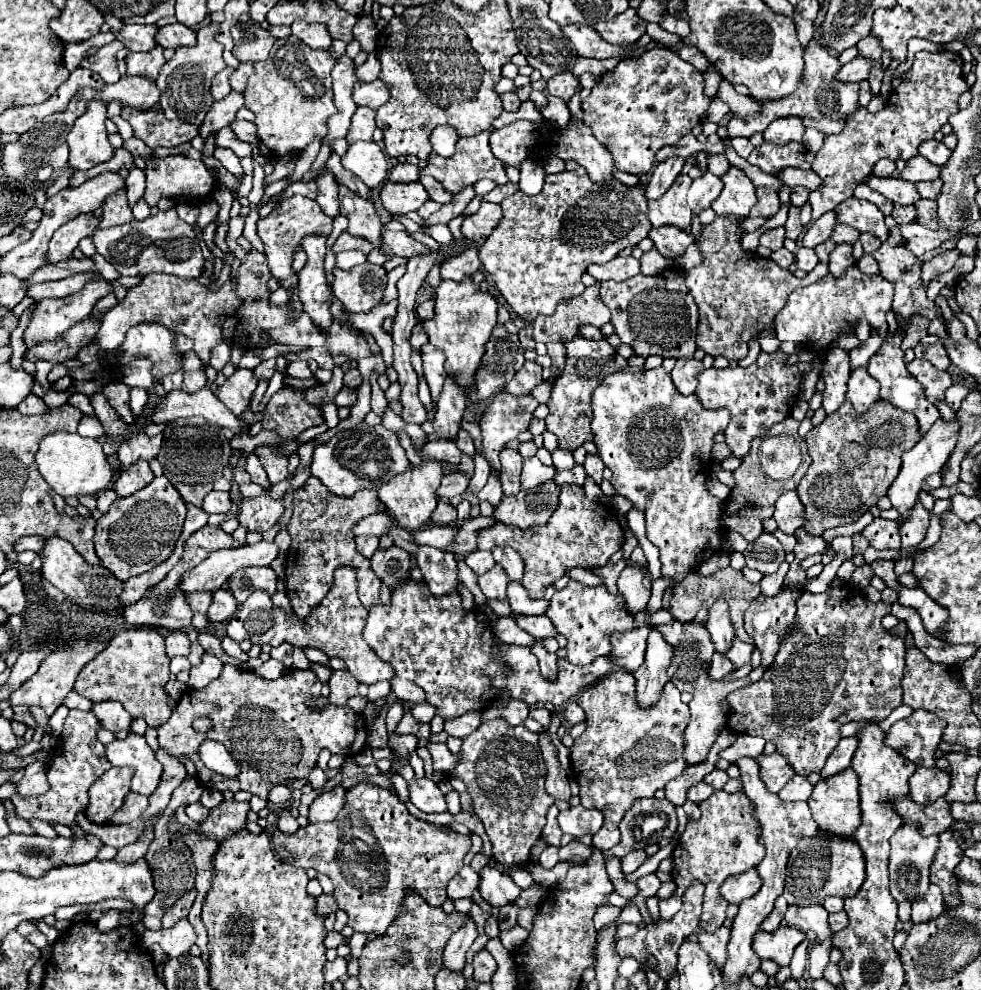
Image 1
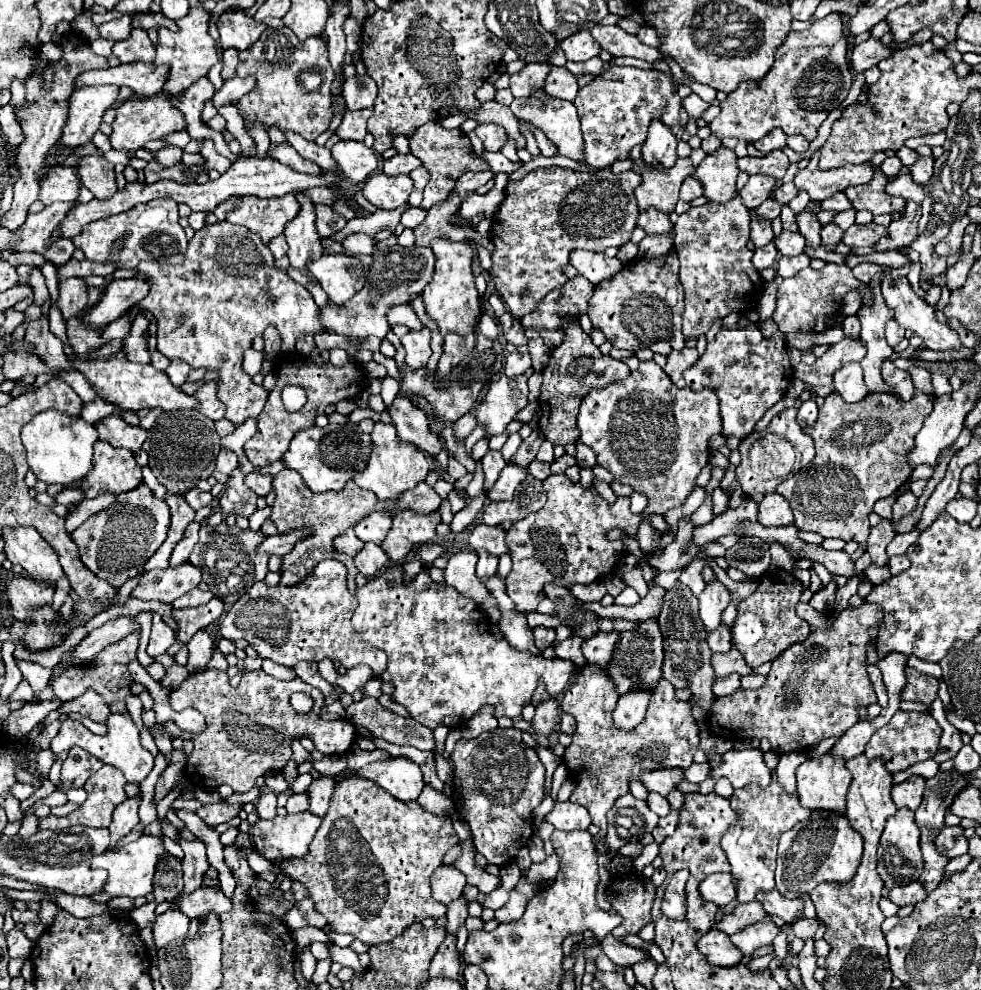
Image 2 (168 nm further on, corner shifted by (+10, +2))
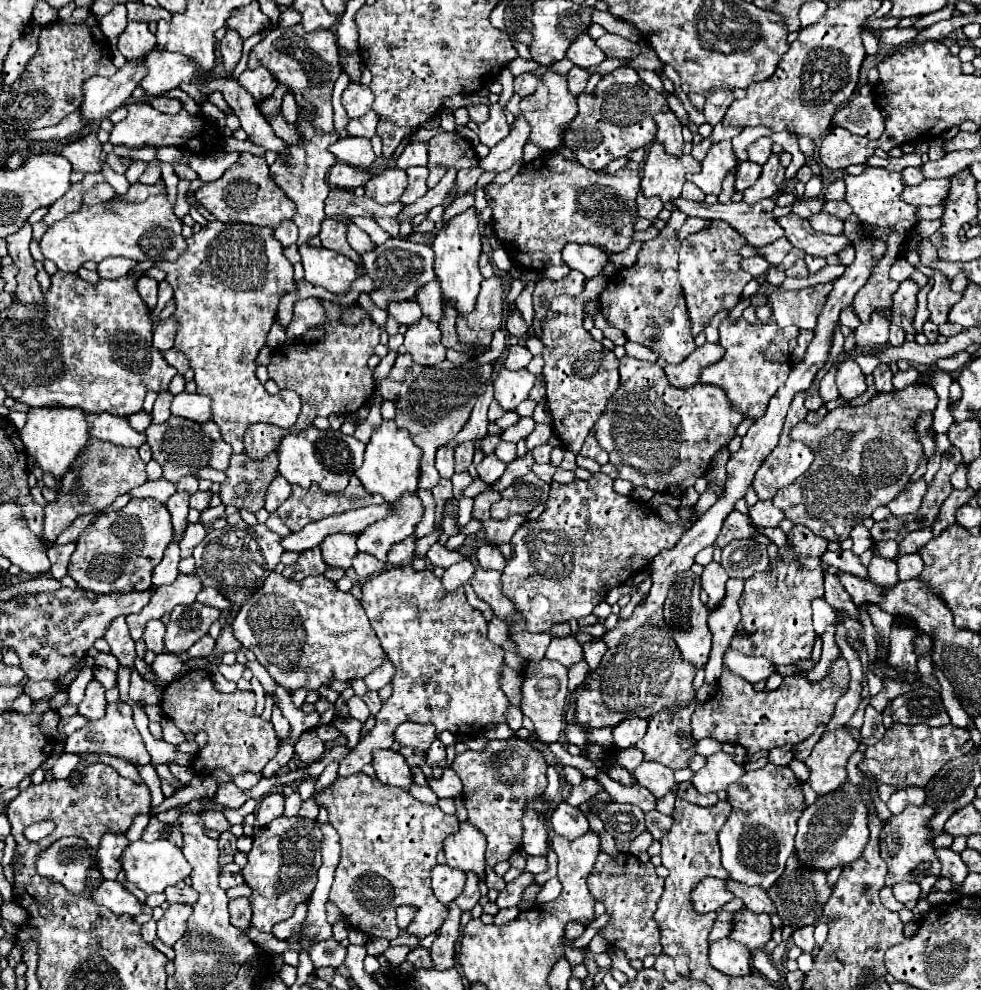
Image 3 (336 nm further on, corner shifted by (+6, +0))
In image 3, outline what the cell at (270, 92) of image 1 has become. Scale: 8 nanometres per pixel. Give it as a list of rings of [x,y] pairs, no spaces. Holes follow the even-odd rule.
[[[299,25],[277,27],[261,43],[257,43],[249,55],[249,69],[255,69],[259,65],[267,67],[269,71],[273,71],[279,83],[289,87],[289,91],[303,93],[303,97],[307,97],[307,101],[315,105],[313,127],[319,127],[321,131],[333,131],[333,107],[329,99],[331,99],[333,83],[341,75],[335,41],[337,39],[331,29],[307,33]]]

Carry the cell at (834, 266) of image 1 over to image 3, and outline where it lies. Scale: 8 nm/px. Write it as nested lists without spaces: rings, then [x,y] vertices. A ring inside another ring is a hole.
[[[819,211],[817,215],[811,215],[809,223],[815,231],[821,231],[821,233],[831,233],[831,235],[841,235],[843,233],[843,221],[829,215],[827,211]]]

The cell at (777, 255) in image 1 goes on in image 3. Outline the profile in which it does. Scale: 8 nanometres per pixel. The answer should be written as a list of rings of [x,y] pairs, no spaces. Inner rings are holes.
[[[759,255],[749,257],[749,259],[741,259],[741,269],[745,269],[747,273],[751,273],[753,277],[759,277],[759,275],[767,273],[769,267],[771,267],[771,265],[769,265],[765,259],[761,259]]]

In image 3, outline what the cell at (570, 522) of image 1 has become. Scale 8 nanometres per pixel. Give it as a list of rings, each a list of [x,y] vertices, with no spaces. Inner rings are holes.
[[[595,473],[585,481],[575,479],[567,485],[551,483],[547,509],[541,513],[541,517],[523,523],[517,529],[511,539],[511,559],[501,573],[503,595],[507,595],[517,613],[521,613],[521,617],[525,619],[525,631],[545,633],[555,623],[587,617],[613,587],[623,585],[625,579],[645,569],[659,551],[677,545],[677,539],[681,539],[681,535],[697,519],[695,507],[679,507],[677,513],[679,523],[665,523],[657,513],[647,507],[647,503],[617,495],[613,491],[613,479],[603,473]]]

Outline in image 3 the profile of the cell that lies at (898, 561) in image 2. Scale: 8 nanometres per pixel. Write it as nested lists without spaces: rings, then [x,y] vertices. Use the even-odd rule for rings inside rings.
[[[913,553],[913,555],[901,555],[897,559],[897,565],[899,565],[899,579],[901,581],[907,581],[907,579],[917,579],[923,571],[923,559],[919,553]]]

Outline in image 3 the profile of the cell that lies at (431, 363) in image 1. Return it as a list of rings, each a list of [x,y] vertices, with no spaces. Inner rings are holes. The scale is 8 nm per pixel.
[[[421,317],[405,331],[405,349],[415,363],[437,365],[445,361],[445,347],[441,345],[441,331],[429,317]]]

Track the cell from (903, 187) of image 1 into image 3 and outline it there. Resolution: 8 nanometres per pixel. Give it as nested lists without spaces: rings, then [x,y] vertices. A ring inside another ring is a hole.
[[[925,179],[915,187],[905,187],[901,199],[911,205],[939,205],[949,195],[949,179]]]

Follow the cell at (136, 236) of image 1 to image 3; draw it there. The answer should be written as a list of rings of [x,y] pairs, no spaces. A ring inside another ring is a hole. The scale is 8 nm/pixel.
[[[117,195],[113,199],[81,205],[79,211],[53,223],[41,237],[41,251],[61,271],[77,271],[85,261],[103,261],[107,257],[129,257],[137,261],[175,261],[185,249],[181,221],[173,213],[167,195],[153,195],[141,203],[125,203]]]

